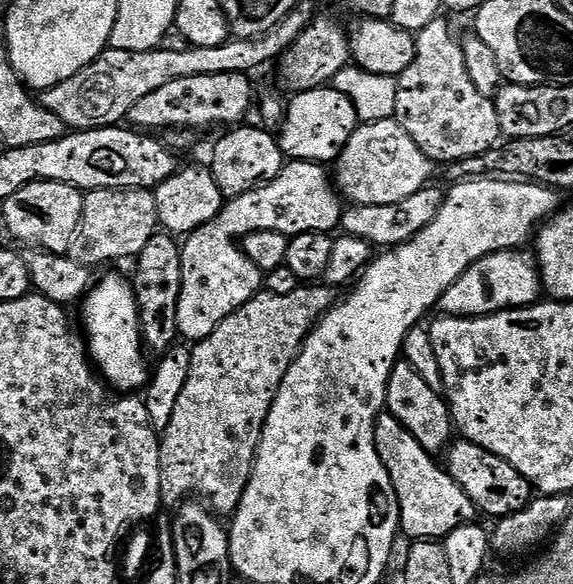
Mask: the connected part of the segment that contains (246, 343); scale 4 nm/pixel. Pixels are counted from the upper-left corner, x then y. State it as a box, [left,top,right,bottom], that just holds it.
[160,282,337,518]

